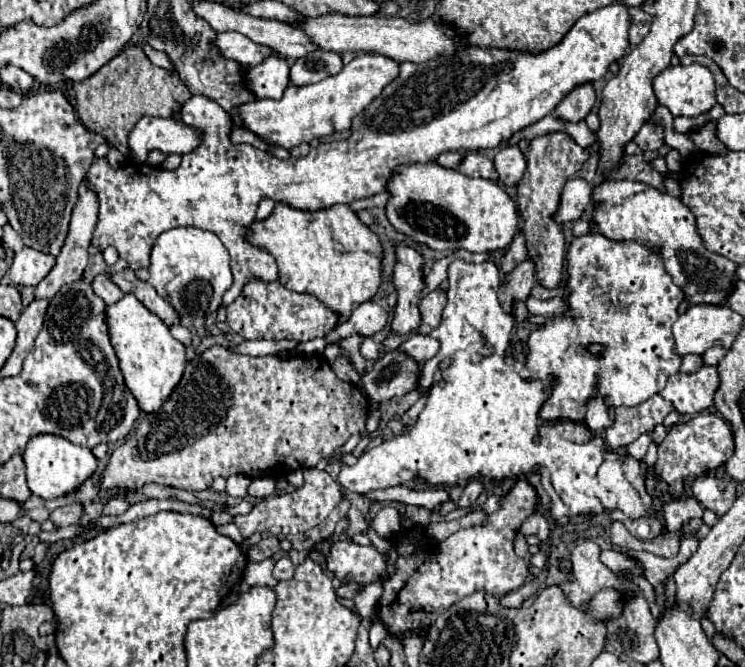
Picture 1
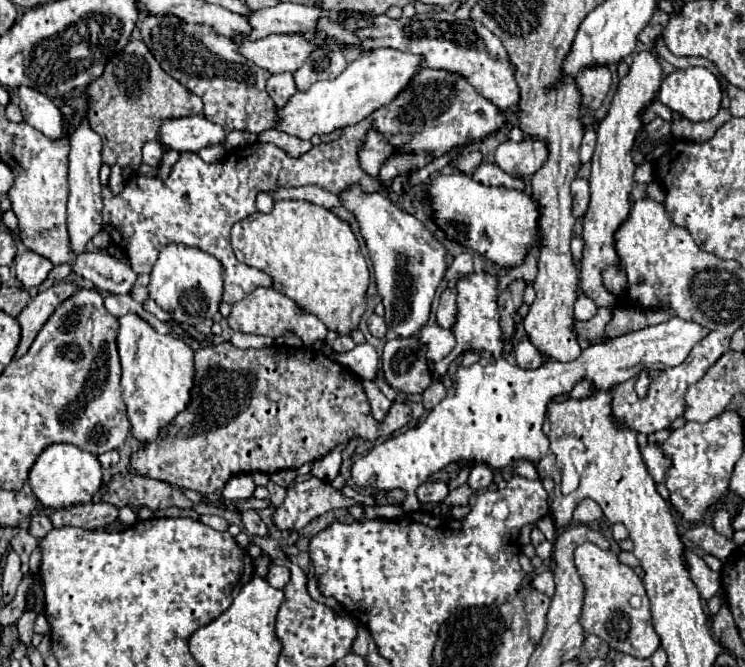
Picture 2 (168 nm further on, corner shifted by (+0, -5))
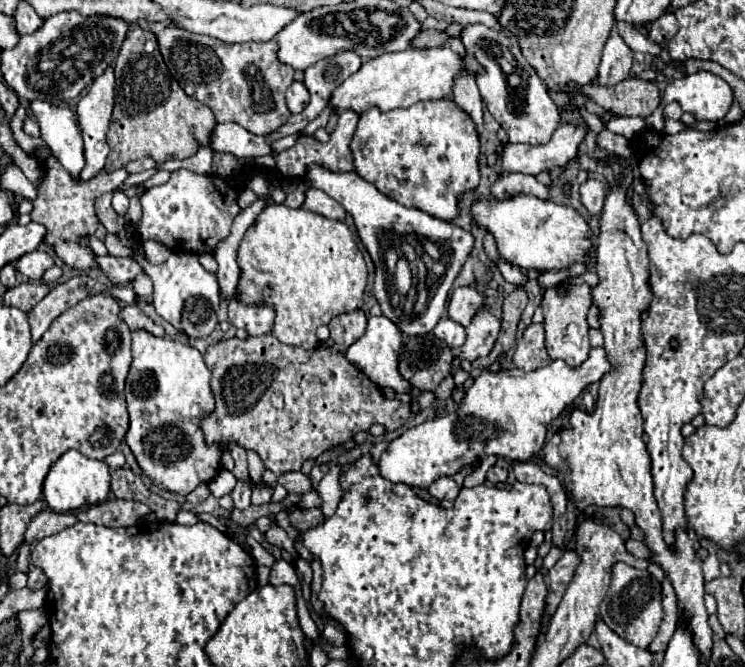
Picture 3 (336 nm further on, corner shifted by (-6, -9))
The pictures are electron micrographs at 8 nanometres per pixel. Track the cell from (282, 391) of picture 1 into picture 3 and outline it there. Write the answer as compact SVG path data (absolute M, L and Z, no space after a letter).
M354 311L350 315L338 315L331 320L328 324L330 329L330 337L334 340L332 347L316 347L312 349L312 353L300 349L300 347L290 347L290 345L284 345L280 343L274 335L262 335L262 337L248 337L244 341L240 339L224 339L224 341L218 341L216 345L210 345L206 349L206 355L204 355L204 361L206 361L206 367L212 371L212 381L210 381L210 387L212 387L212 395L216 399L216 409L202 421L202 433L204 433L204 439L206 443L218 443L218 445L226 445L226 443L236 443L240 447L244 447L246 451L254 451L260 455L262 463L266 469L270 469L272 473L280 475L280 473L290 473L290 471L300 471L302 463L308 461L308 459L316 459L320 457L326 449L330 447L336 447L348 439L352 439L356 433L360 431L368 431L372 425L382 425L386 431L396 431L398 427L402 427L408 417L410 417L410 405L402 403L402 401L396 401L396 399L386 399L382 389L378 385L374 385L366 375L362 375L362 371L358 371L350 361L346 361L346 357L341 352L344 352L348 347L358 340L364 333L366 333L367 317L364 317L362 311Z

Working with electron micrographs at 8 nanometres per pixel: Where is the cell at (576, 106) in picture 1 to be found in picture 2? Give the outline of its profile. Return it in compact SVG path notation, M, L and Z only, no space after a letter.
M608 65L584 67L578 73L576 83L582 93L582 107L588 111L596 111L602 105L608 89L612 85L612 73L610 73Z

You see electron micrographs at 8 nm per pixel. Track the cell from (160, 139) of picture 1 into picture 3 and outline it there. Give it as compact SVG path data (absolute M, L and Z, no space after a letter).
M218 123L210 135L210 147L220 153L232 153L238 159L256 159L272 153L272 147L266 143L264 137L252 135L238 123Z

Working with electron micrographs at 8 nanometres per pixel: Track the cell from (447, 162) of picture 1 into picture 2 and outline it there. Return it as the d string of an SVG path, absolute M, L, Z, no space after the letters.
M470 151L470 153L460 153L456 159L456 167L464 171L466 175L472 175L476 167L482 163L482 153L480 151Z

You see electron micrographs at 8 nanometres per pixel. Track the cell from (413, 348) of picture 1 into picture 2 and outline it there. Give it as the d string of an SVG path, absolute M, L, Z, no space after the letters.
M426 325L420 331L420 341L428 345L428 359L430 361L440 361L444 359L454 347L456 339L450 329L444 329L440 325Z

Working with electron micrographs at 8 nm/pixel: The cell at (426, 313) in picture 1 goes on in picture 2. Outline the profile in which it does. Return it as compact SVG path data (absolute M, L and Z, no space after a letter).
M444 289L440 295L440 307L436 311L436 321L440 327L452 327L456 323L456 289Z

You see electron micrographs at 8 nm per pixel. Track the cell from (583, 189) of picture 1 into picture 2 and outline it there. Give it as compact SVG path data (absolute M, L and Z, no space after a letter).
M586 179L572 181L572 197L574 197L574 217L584 215L590 203L590 185Z

